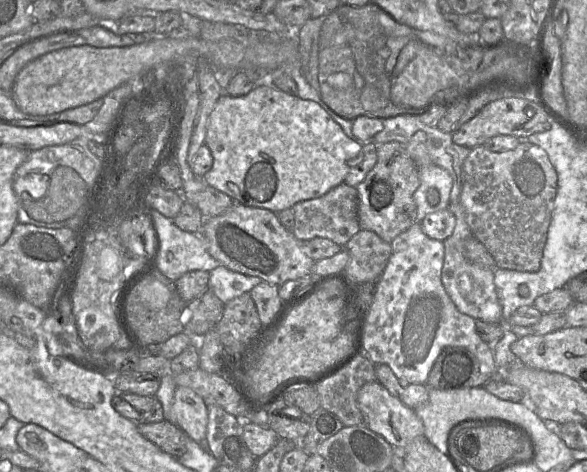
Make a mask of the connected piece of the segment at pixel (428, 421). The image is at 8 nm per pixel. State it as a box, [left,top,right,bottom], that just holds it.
[413,386,545,456]

